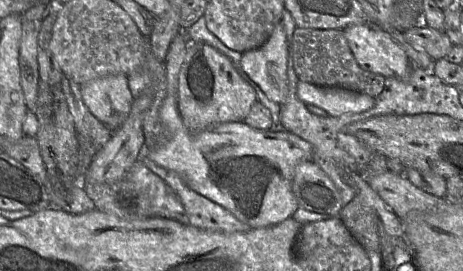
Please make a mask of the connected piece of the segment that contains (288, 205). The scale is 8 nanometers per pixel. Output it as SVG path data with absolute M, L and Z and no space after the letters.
M182 32L173 39L164 60L168 94L163 100L160 118L170 138L159 147L147 151L148 158L159 166L178 173L191 189L218 203L251 229L273 226L293 217L299 207L292 191L295 169L300 162L313 160L313 145L287 130L258 130L244 122L227 122L199 132L190 131L183 123L178 109L178 81L185 52L186 39Z

